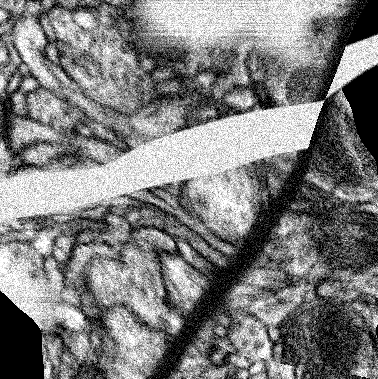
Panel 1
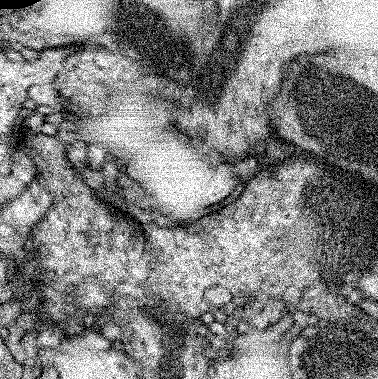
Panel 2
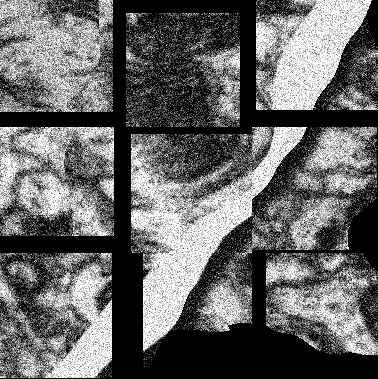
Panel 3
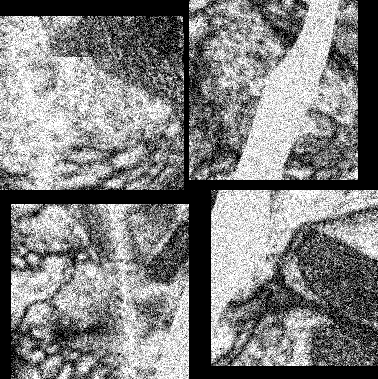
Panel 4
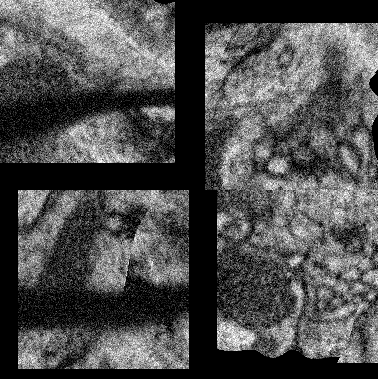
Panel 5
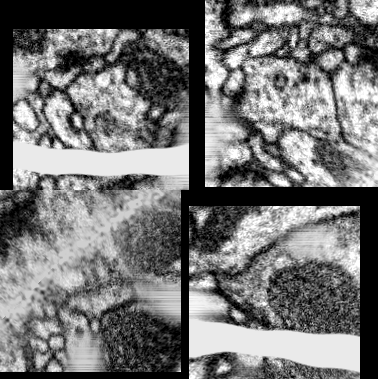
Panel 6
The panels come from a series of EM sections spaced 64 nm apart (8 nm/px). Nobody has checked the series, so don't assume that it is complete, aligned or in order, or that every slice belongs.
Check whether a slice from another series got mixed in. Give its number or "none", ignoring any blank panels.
3

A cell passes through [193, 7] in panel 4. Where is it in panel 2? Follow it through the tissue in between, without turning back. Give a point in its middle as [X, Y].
[23, 169]

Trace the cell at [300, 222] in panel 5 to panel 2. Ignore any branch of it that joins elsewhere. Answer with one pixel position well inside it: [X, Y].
[293, 296]

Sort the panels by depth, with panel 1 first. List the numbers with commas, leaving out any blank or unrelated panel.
1, 6, 5, 2, 4

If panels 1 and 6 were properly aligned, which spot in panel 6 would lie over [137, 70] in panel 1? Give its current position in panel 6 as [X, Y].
[149, 115]

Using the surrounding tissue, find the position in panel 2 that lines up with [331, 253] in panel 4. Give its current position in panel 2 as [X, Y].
[337, 90]

